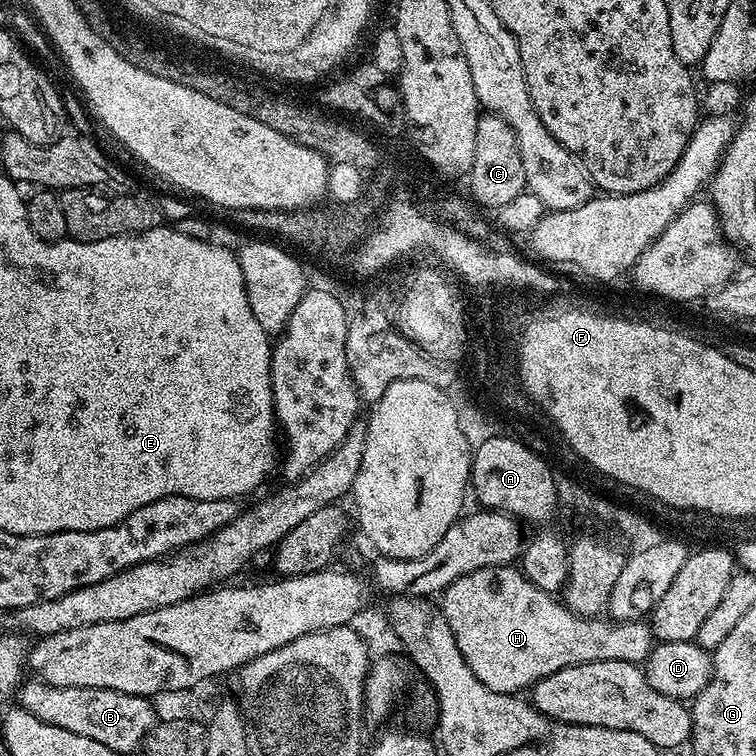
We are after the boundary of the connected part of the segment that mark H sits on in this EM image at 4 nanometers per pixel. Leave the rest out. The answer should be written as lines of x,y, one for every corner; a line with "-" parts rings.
499,564
474,570
445,588
442,599
438,606
454,630
466,666
490,690
516,694
566,666
595,660
643,665
652,653
654,637
644,620
609,622
579,616
553,593
538,590
516,566

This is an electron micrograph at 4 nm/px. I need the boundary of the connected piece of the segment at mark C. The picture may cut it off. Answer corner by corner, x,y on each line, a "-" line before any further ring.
484,114
477,122
474,134
474,162
472,169
466,173
467,180
468,188
472,191
471,199
484,210
497,210
526,190
526,174
522,172
518,138
514,138
514,130
510,130
510,126
506,126
500,116

